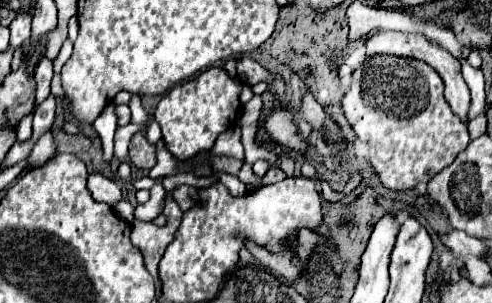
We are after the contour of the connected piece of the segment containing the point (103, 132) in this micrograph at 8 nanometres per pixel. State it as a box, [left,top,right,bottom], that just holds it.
[94,103,116,163]

